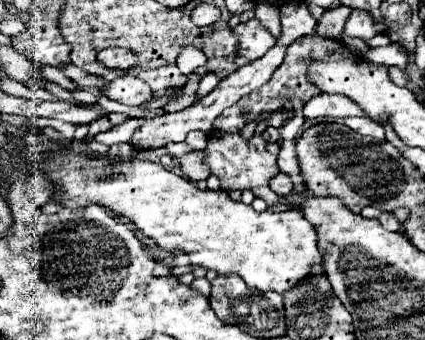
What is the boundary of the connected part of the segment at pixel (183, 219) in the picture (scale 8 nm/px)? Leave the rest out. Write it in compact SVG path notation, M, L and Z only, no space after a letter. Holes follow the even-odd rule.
M60 153L52 159L50 167L40 167L42 173L52 181L54 187L62 187L64 191L64 207L84 207L90 203L100 203L112 209L118 215L128 217L136 229L140 229L146 237L154 239L162 249L174 251L182 249L190 255L192 265L202 265L206 269L214 269L218 275L240 275L248 287L258 291L276 291L286 295L292 287L302 281L308 281L314 275L314 267L324 267L322 255L316 241L314 227L302 217L298 211L254 211L252 205L244 205L242 201L232 201L226 191L200 191L192 181L182 175L176 175L164 169L158 163L134 159L132 163L106 163L100 157L90 157L84 153ZM114 175L112 181L104 181L104 177Z

